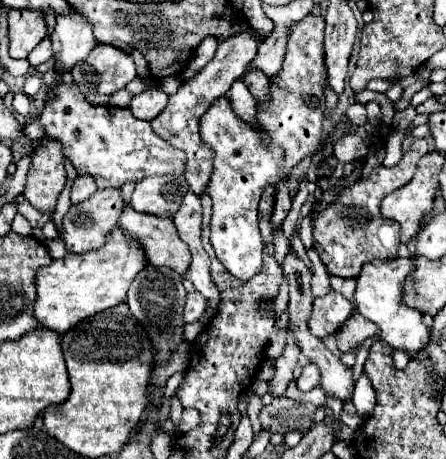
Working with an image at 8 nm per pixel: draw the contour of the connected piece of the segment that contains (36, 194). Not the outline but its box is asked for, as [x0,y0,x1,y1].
[24,136,66,212]

